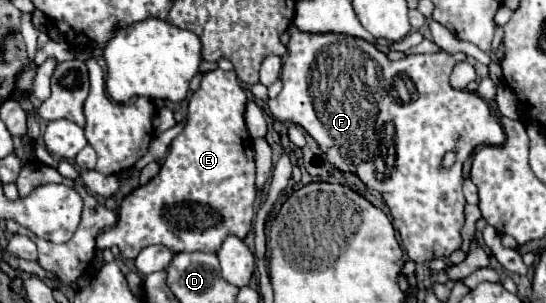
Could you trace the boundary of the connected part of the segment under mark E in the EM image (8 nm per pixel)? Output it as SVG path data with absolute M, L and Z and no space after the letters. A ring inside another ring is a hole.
M220 68L206 72L202 76L200 88L190 98L188 122L184 130L172 140L160 172L148 184L138 186L122 200L118 222L98 236L98 248L104 250L118 246L124 258L136 258L142 248L152 244L168 246L174 254L196 250L216 252L226 236L236 234L238 238L244 238L252 224L256 200L254 150L252 138L244 124L244 106L246 94L238 84L236 72L224 72Z

